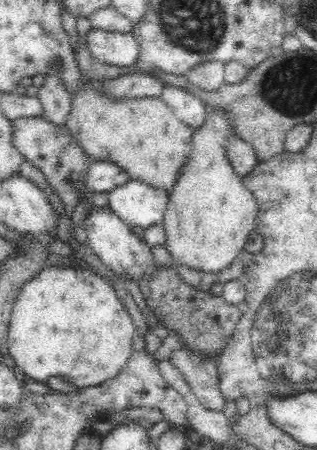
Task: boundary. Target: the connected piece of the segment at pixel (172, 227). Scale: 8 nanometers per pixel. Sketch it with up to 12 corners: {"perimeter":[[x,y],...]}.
{"perimeter":[[210,108],[162,219],[176,264],[228,268],[255,230],[257,202]]}

